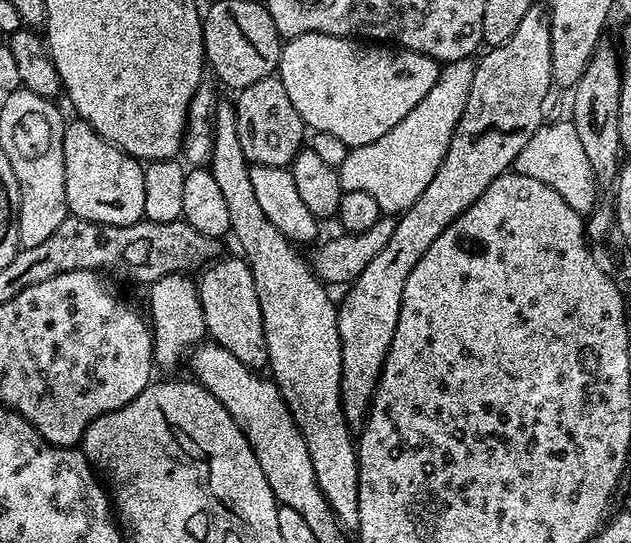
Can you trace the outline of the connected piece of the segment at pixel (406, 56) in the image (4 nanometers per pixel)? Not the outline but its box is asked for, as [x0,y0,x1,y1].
[277,33,441,149]

